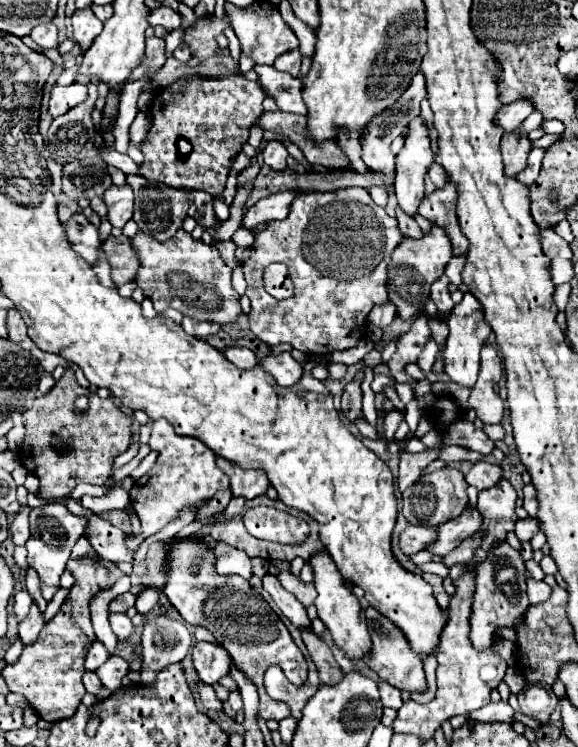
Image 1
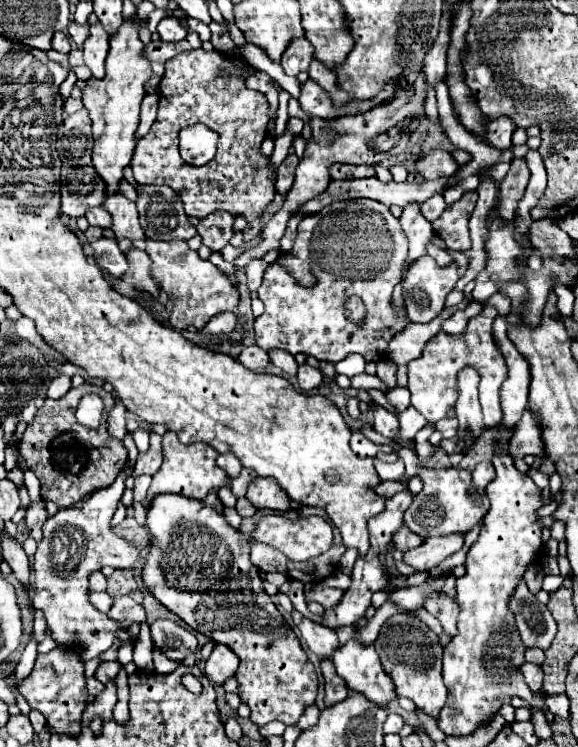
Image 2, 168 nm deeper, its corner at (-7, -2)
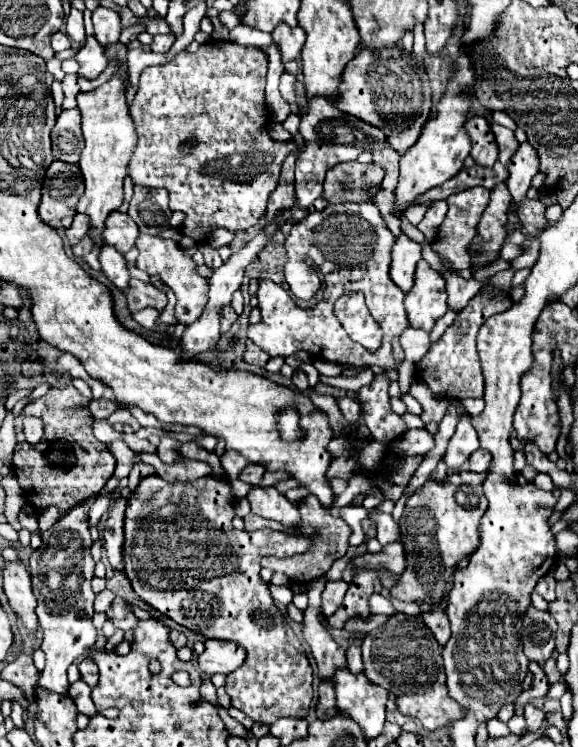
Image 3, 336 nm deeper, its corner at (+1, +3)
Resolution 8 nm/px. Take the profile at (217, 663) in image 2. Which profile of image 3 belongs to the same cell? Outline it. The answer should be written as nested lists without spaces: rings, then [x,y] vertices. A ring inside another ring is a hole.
[[[207,640],[205,650],[199,656],[199,668],[207,674],[229,674],[245,662],[245,648],[231,640]]]

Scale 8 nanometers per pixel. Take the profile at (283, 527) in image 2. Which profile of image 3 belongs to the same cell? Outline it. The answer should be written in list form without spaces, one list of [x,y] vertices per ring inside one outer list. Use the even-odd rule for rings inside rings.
[[[157,474],[143,478],[131,492],[125,510],[125,576],[129,578],[135,594],[163,616],[197,634],[203,634],[205,638],[233,640],[247,650],[245,664],[226,676],[225,690],[231,696],[233,708],[267,726],[279,718],[307,718],[313,698],[313,670],[299,638],[271,600],[267,582],[261,580],[259,560],[263,556],[286,558],[301,554],[311,546],[311,540],[301,534],[297,536],[273,530],[239,532],[231,524],[233,502],[235,494],[227,480],[199,478],[195,482],[165,482]]]

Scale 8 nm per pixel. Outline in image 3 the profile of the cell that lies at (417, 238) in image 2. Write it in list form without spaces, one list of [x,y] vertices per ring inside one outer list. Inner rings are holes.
[[[399,236],[399,240],[393,246],[393,262],[391,262],[391,280],[407,292],[413,286],[413,274],[415,264],[421,258],[421,246],[417,242],[411,242],[407,236]]]

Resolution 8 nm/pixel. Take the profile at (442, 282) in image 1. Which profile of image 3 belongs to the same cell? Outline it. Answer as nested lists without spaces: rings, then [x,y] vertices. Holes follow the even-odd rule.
[[[469,188],[469,190],[463,190],[459,194],[449,196],[447,204],[449,204],[449,210],[447,210],[447,216],[445,216],[443,224],[439,226],[437,238],[433,240],[433,250],[439,252],[439,256],[451,268],[455,268],[455,270],[469,269],[471,268],[469,244],[475,238],[479,218],[489,204],[489,190],[487,188]]]

